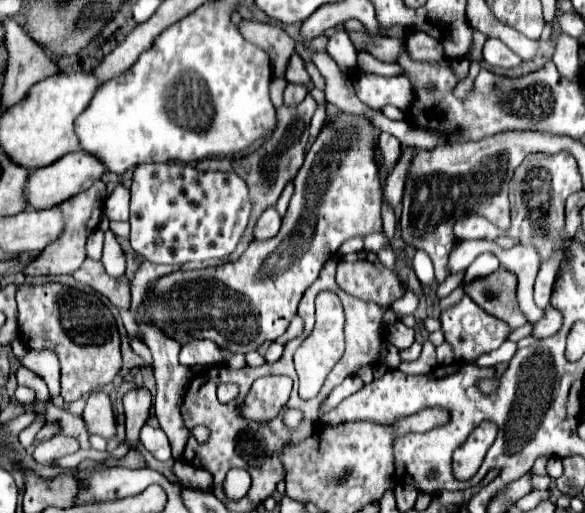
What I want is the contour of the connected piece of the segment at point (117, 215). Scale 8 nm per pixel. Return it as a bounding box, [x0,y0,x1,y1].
[105,184,129,222]

